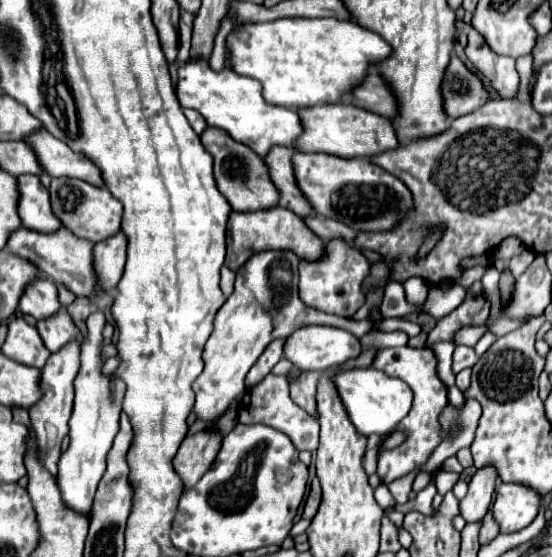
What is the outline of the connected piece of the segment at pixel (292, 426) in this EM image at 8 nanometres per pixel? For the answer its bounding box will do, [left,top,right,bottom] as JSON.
[238,374,318,452]

